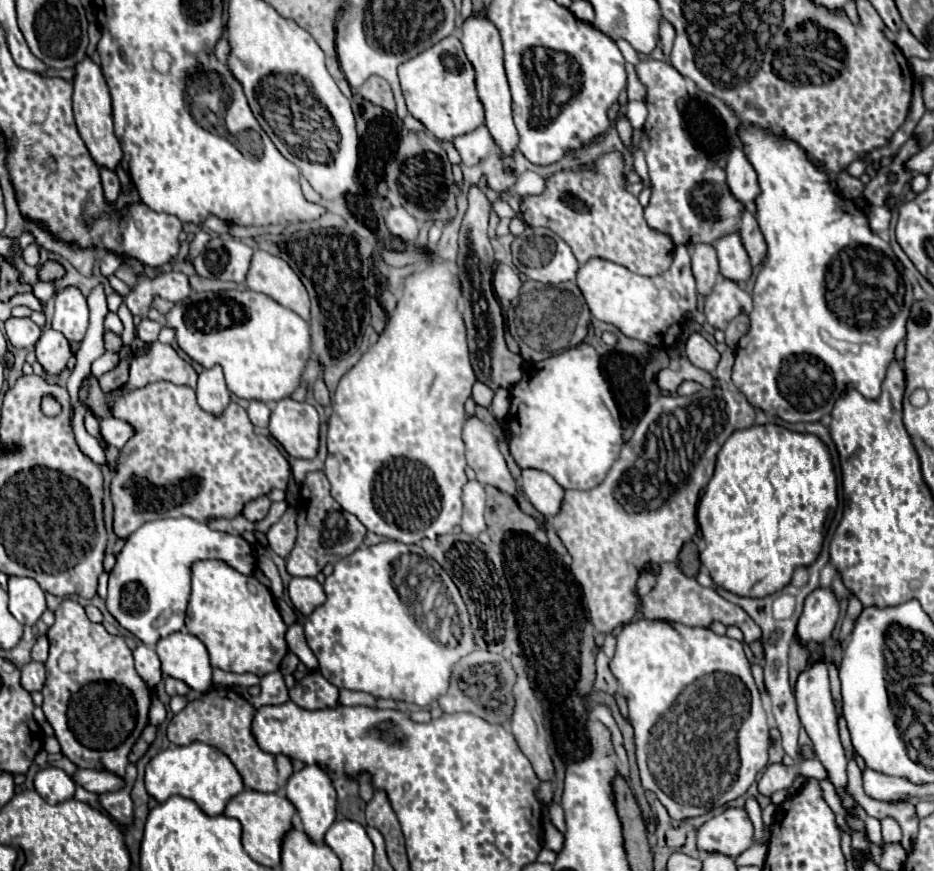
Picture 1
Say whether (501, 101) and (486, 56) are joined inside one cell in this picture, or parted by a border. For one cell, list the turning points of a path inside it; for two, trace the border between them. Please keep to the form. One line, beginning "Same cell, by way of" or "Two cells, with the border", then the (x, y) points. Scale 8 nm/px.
Same cell, by way of (490, 80)

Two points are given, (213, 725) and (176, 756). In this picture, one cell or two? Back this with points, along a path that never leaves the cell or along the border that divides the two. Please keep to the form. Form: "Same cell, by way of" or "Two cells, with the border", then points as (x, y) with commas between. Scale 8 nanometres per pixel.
Two cells, with the border (171, 745), (187, 746), (200, 741), (218, 748), (218, 750), (224, 752), (232, 760), (238, 772), (242, 775), (247, 789)

